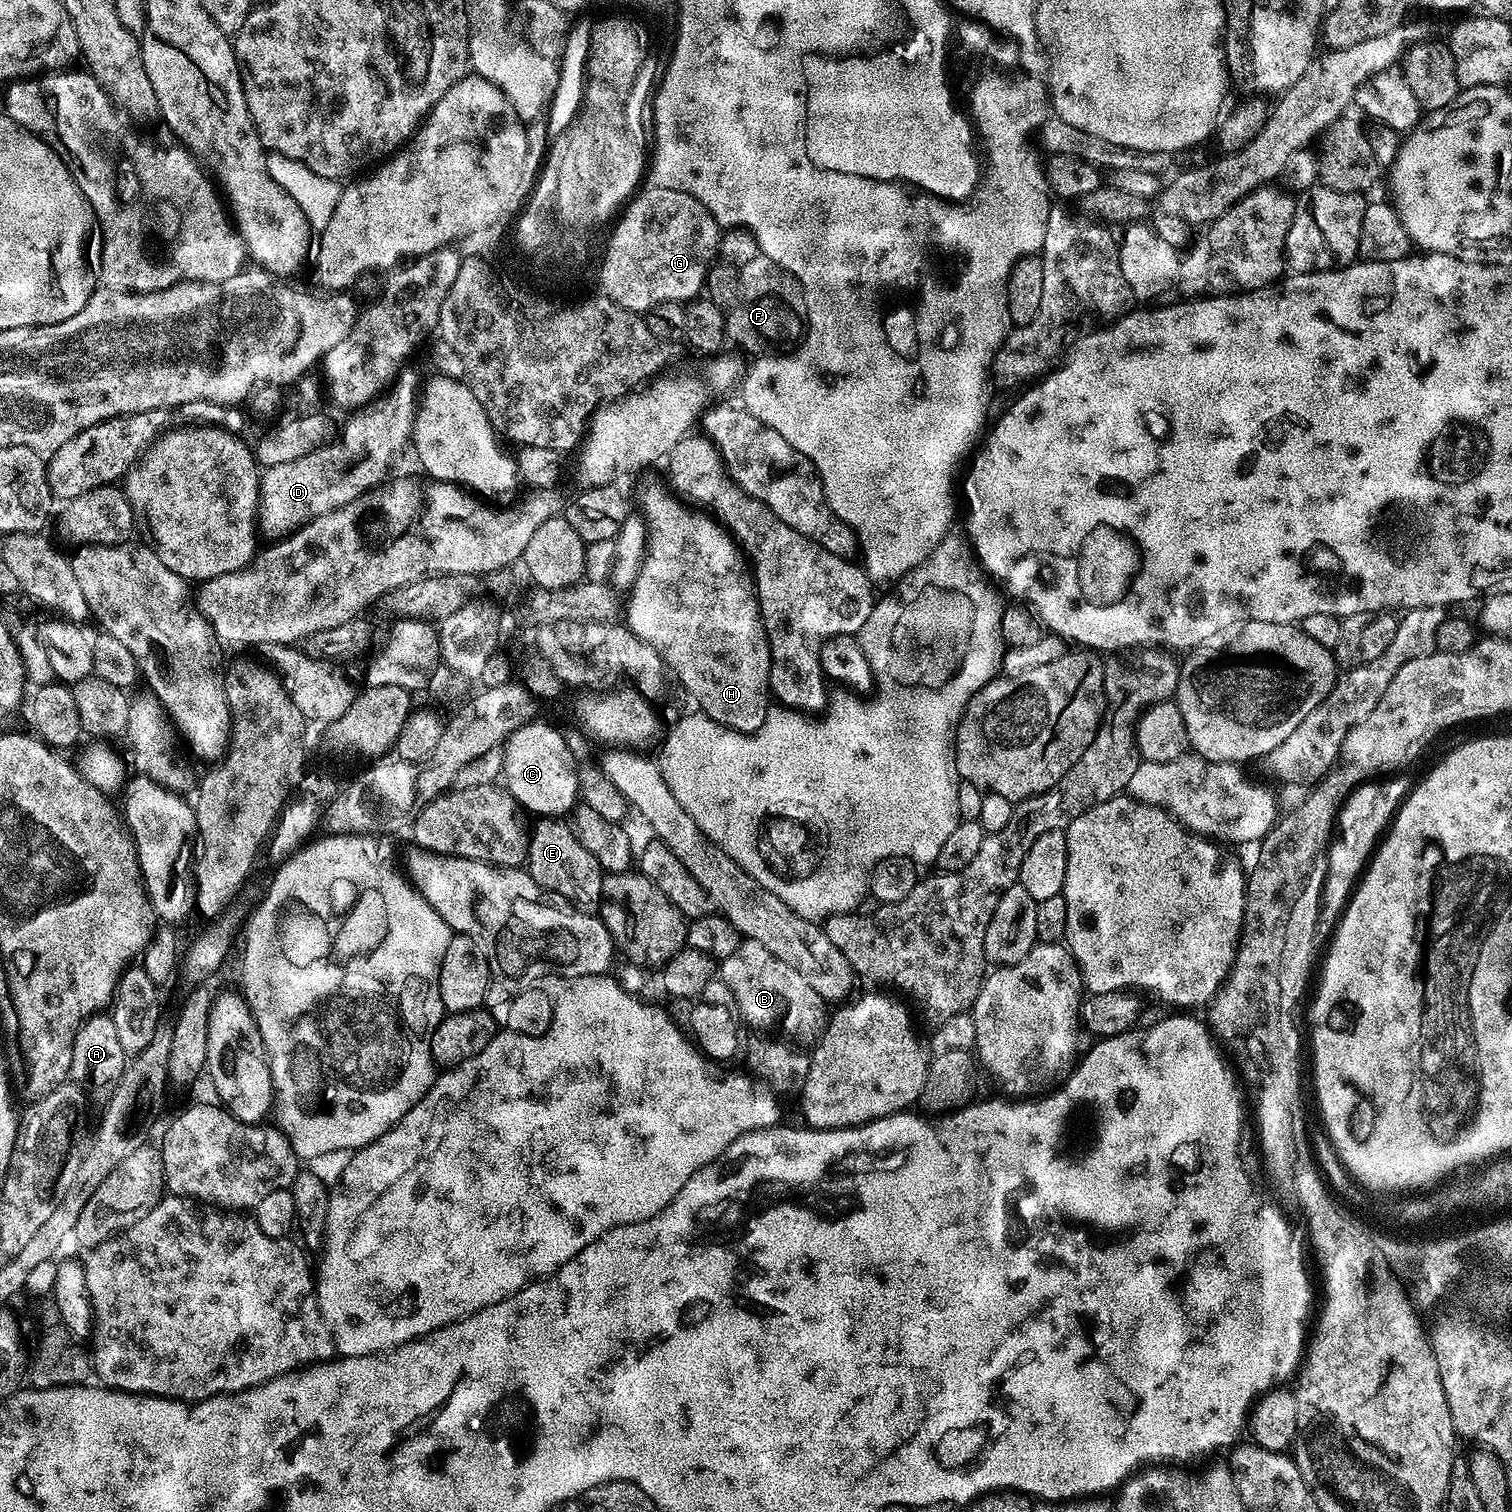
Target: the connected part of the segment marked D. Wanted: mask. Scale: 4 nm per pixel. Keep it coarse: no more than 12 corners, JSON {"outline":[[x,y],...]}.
{"outline":[[406,368],[338,440],[264,468],[258,532],[275,542],[386,481],[413,439]]}

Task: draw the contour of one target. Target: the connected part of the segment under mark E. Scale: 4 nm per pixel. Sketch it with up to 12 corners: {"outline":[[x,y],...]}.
{"outline":[[560,818],[530,828],[526,871],[599,913],[605,871]]}

